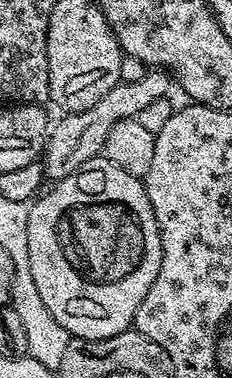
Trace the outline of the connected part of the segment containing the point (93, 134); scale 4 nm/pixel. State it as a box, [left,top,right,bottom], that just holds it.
[43,68,171,184]

